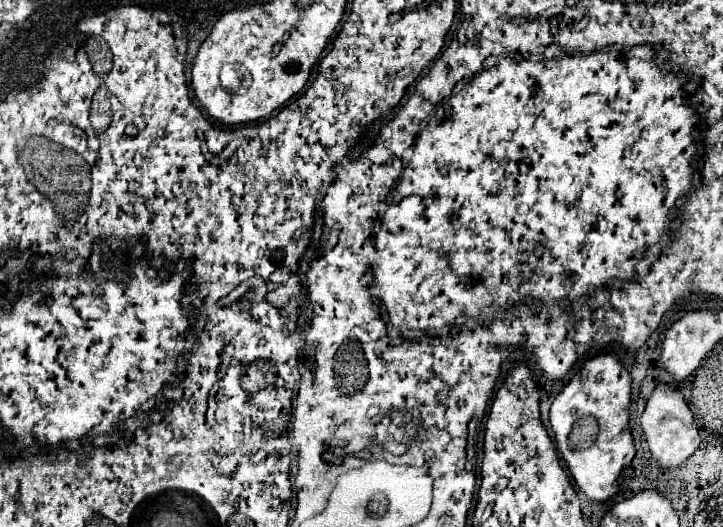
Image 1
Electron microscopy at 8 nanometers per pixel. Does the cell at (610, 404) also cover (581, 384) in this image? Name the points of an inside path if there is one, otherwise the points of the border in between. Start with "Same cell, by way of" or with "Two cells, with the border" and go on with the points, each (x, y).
Same cell, by way of (601, 391)

